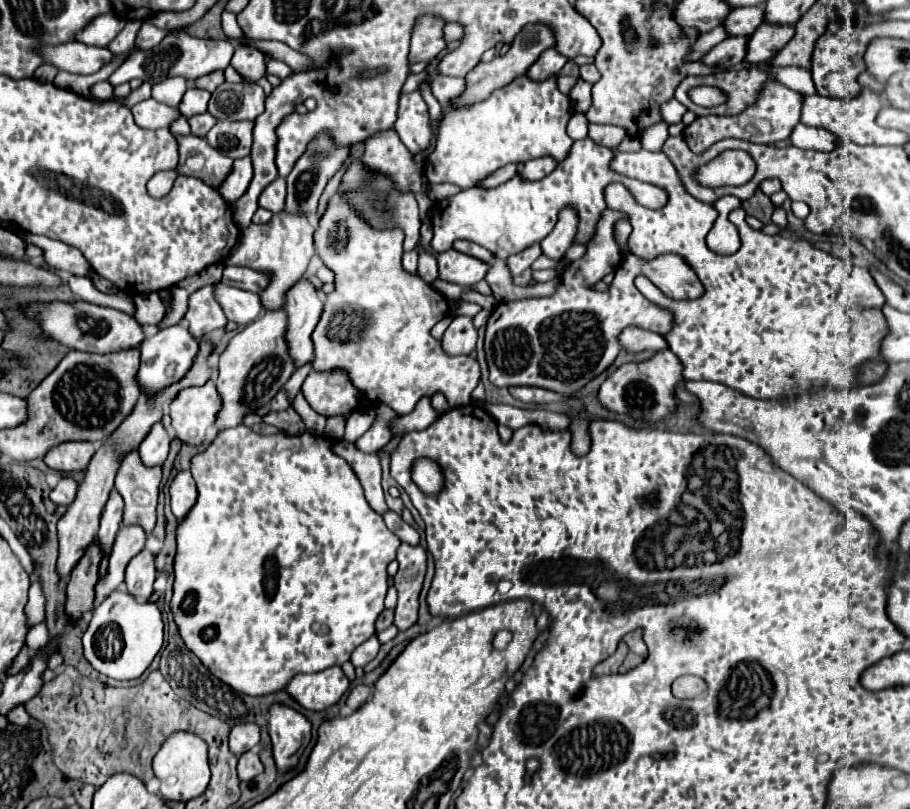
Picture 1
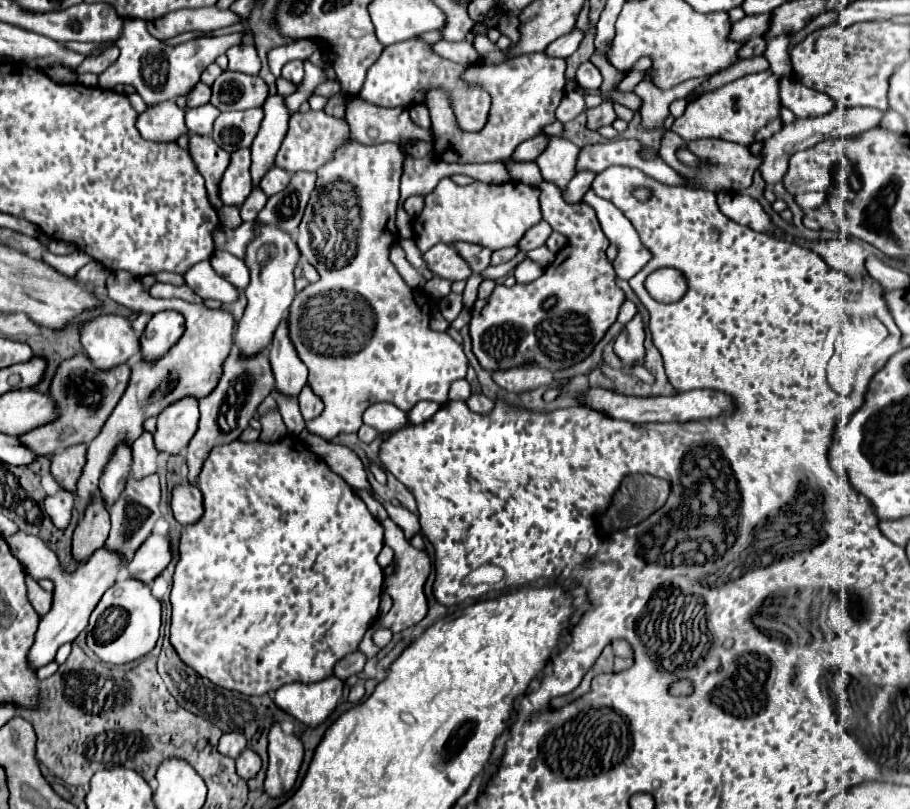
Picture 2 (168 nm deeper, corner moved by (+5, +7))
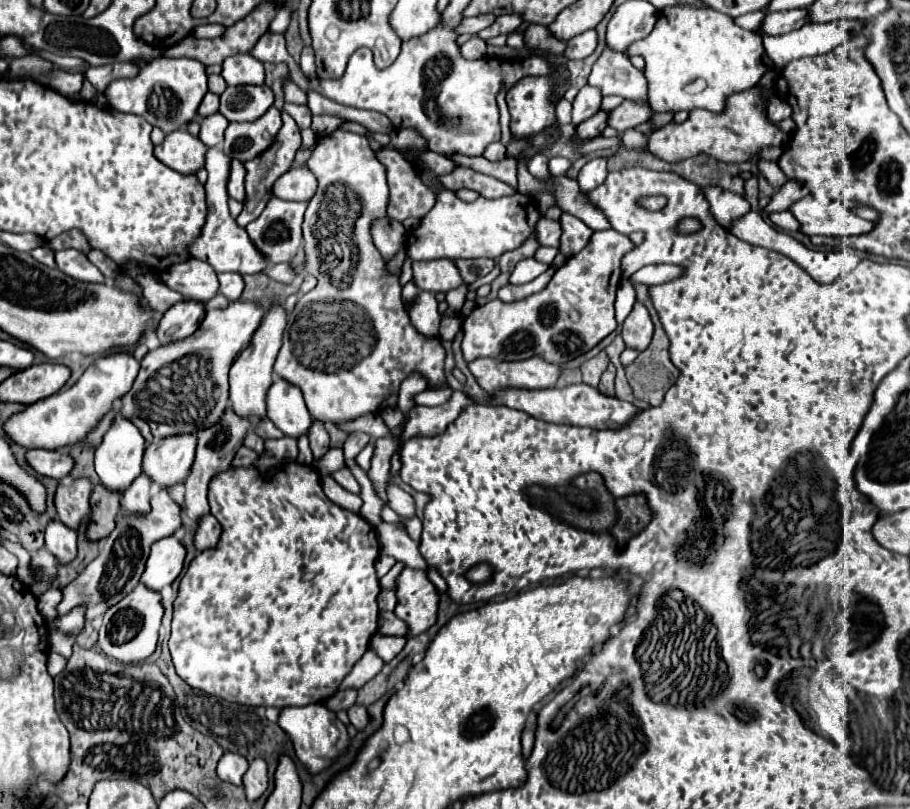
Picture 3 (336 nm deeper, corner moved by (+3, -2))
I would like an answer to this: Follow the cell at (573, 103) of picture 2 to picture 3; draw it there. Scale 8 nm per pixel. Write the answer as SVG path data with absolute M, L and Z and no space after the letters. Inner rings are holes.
M561 99L555 107L555 113L557 113L557 123L559 125L567 125L571 123L571 103L567 99Z

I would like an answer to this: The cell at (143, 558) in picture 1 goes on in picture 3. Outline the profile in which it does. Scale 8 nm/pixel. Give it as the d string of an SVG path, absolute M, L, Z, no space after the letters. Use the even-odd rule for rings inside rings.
M163 537L151 545L151 555L147 559L145 571L141 575L141 583L153 591L171 585L185 561L185 547L175 537Z

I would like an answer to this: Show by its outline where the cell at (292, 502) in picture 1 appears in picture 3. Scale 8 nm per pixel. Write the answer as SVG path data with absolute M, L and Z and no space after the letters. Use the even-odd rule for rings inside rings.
M285 463L271 479L261 479L255 467L239 467L227 469L223 475L215 475L209 487L209 503L211 513L223 527L219 547L215 551L201 551L191 561L187 575L181 579L179 595L173 605L173 631L169 639L171 657L177 669L177 675L191 687L201 689L213 697L249 705L249 707L301 707L309 703L319 703L321 699L331 697L341 681L347 677L351 667L363 657L369 647L371 637L377 633L377 595L381 591L379 579L375 575L375 559L379 557L379 541L375 537L375 529L357 513L351 513L337 503L329 501L321 487L321 477L315 467L301 465L301 463Z

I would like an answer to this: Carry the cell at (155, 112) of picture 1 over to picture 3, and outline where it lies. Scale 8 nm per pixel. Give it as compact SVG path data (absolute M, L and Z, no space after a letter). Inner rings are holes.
M185 129L173 131L165 137L163 145L155 147L155 157L183 175L195 175L199 169L205 167L205 153L207 147Z

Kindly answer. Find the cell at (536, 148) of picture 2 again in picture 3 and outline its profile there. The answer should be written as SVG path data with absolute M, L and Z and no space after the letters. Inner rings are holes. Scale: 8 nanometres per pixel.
M599 111L595 113L591 119L583 121L579 127L577 127L577 137L581 141L585 139L591 139L591 137L597 137L603 133L603 129L607 127L607 119L609 119L609 111Z

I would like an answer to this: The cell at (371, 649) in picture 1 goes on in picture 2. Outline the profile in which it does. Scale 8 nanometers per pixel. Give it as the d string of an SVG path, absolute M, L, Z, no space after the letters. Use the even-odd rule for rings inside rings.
M355 650L351 654L347 654L345 658L341 658L335 666L335 676L341 680L347 680L351 674L359 674L363 670L367 662L367 656L361 650Z

